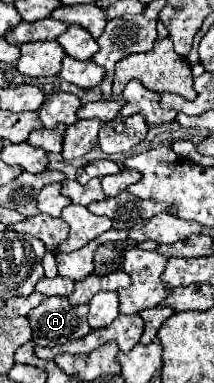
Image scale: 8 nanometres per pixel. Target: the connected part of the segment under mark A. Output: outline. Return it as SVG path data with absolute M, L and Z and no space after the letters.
M63 296L45 298L27 318L37 346L59 346L91 332L87 324L87 306L71 306Z

